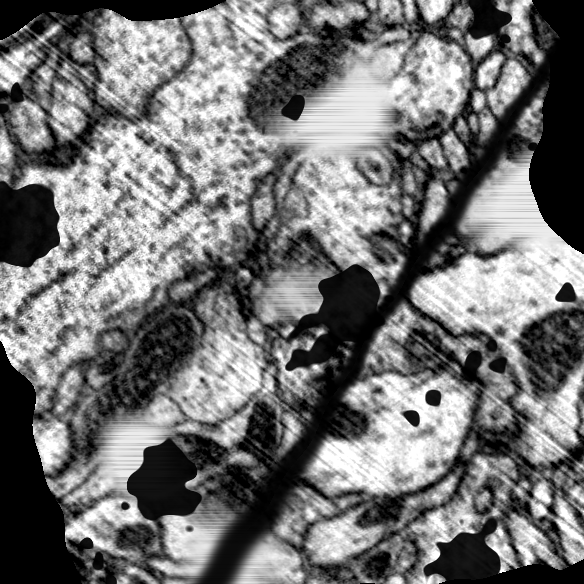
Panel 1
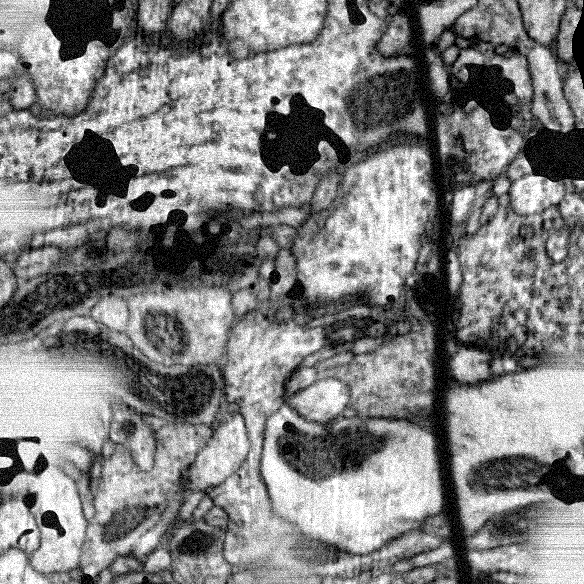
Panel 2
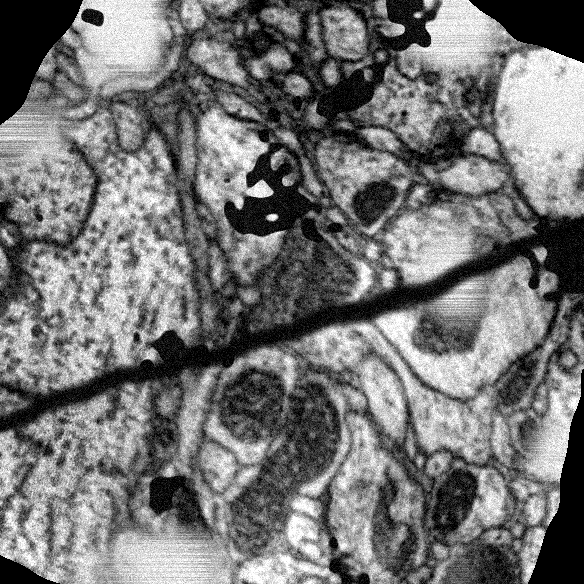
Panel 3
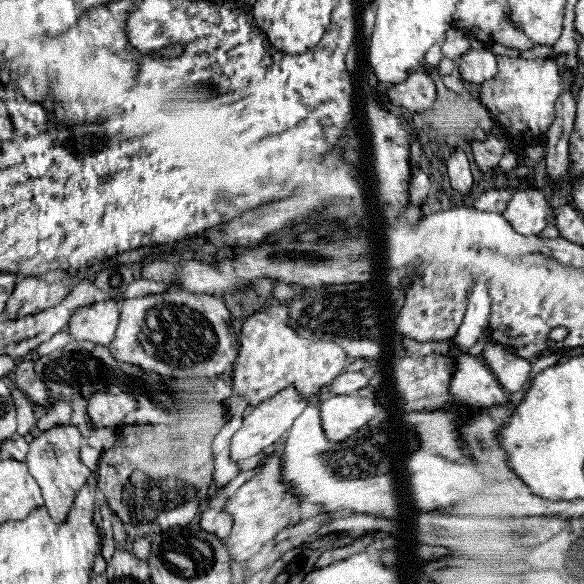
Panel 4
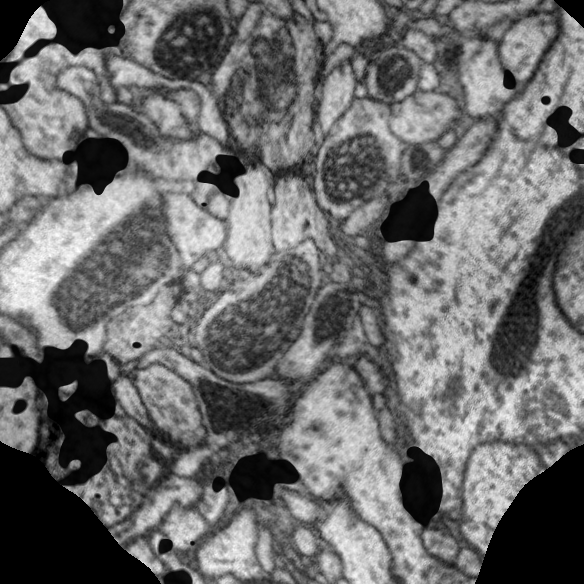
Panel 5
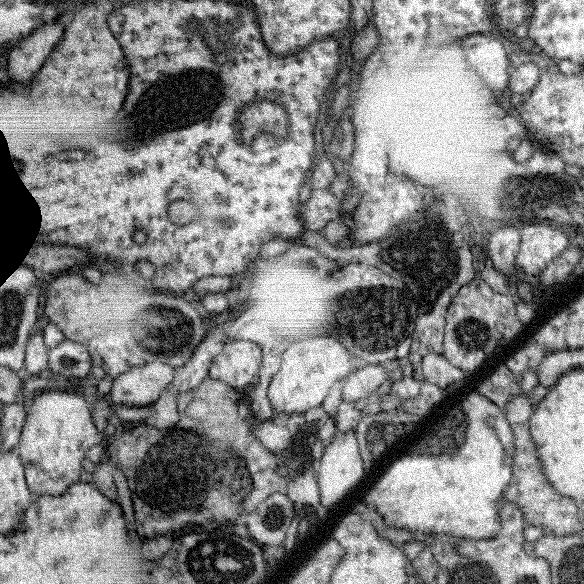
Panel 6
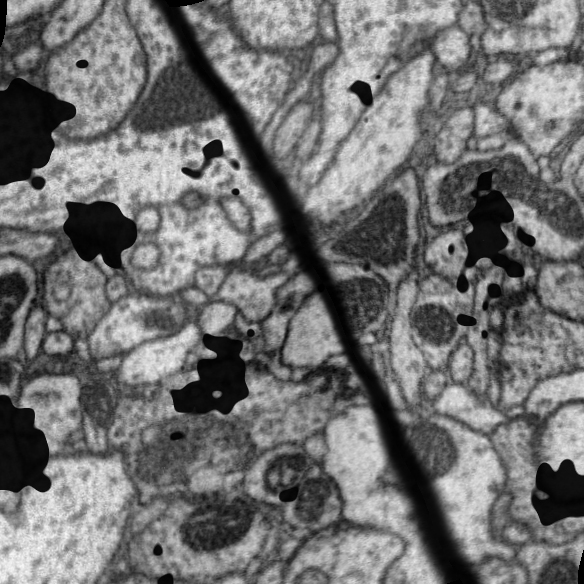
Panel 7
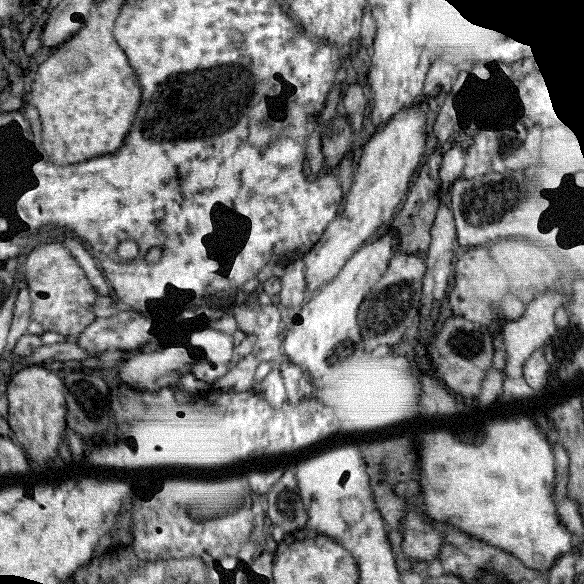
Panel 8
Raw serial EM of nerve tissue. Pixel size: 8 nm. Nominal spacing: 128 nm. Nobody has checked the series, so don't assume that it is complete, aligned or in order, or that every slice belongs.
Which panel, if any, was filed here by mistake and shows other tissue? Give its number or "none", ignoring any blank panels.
none

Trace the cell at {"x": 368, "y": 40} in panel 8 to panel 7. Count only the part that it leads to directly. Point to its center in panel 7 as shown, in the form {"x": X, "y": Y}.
{"x": 327, "y": 23}

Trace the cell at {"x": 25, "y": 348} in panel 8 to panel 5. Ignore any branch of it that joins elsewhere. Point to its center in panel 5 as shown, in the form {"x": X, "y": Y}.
{"x": 391, "y": 77}

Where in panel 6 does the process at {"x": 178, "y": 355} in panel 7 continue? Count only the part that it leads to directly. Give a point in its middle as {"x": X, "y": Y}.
{"x": 140, "y": 387}

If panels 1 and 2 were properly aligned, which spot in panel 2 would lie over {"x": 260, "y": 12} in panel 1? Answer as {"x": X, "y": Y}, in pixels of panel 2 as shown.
{"x": 392, "y": 14}

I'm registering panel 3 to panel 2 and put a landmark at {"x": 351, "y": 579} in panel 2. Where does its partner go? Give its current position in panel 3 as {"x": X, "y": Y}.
{"x": 555, "y": 366}

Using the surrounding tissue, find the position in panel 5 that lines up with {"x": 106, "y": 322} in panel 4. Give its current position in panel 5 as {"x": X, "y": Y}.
{"x": 402, "y": 126}

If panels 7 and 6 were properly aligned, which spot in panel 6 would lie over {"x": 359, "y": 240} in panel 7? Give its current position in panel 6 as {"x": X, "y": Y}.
{"x": 406, "y": 243}

